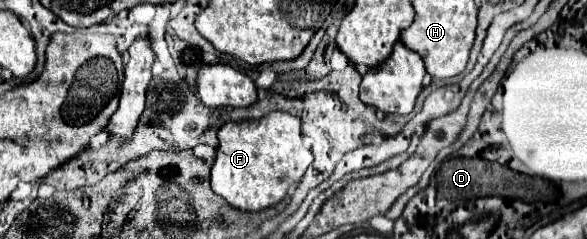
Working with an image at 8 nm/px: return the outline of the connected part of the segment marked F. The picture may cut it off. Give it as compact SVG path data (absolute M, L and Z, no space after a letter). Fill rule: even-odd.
M272 112L262 120L226 122L218 132L218 156L212 166L212 190L230 206L260 212L276 206L294 182L300 182L314 156L302 144L302 122L284 112Z

